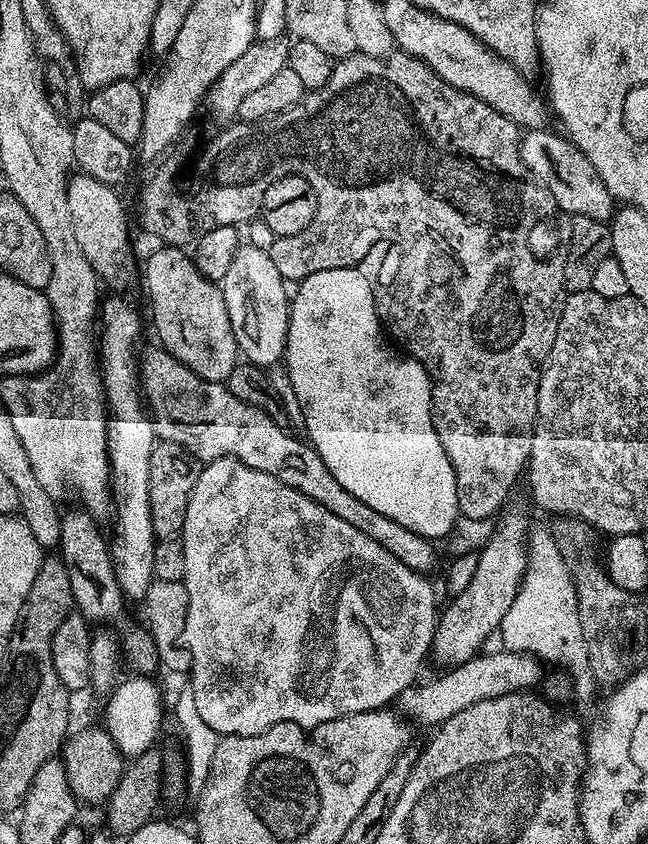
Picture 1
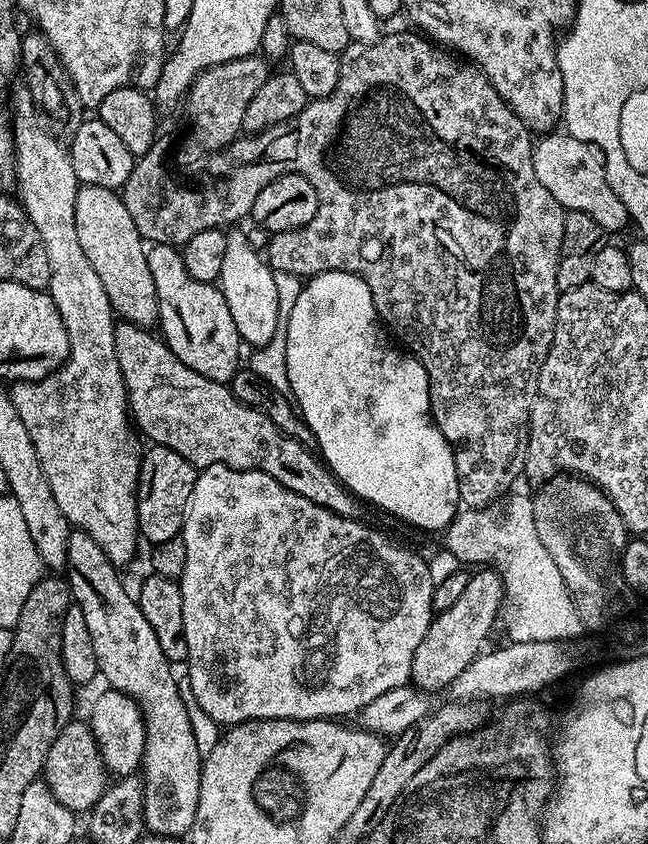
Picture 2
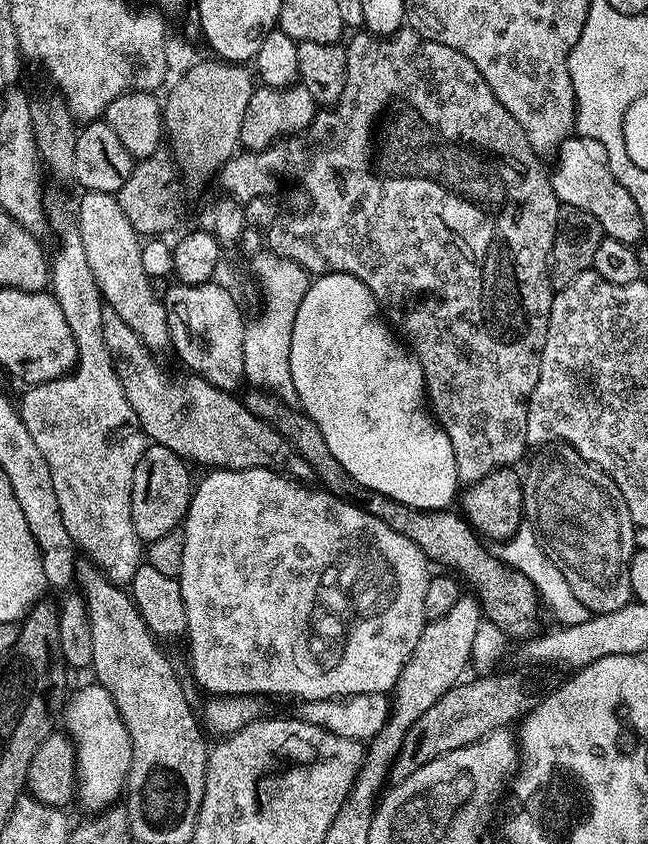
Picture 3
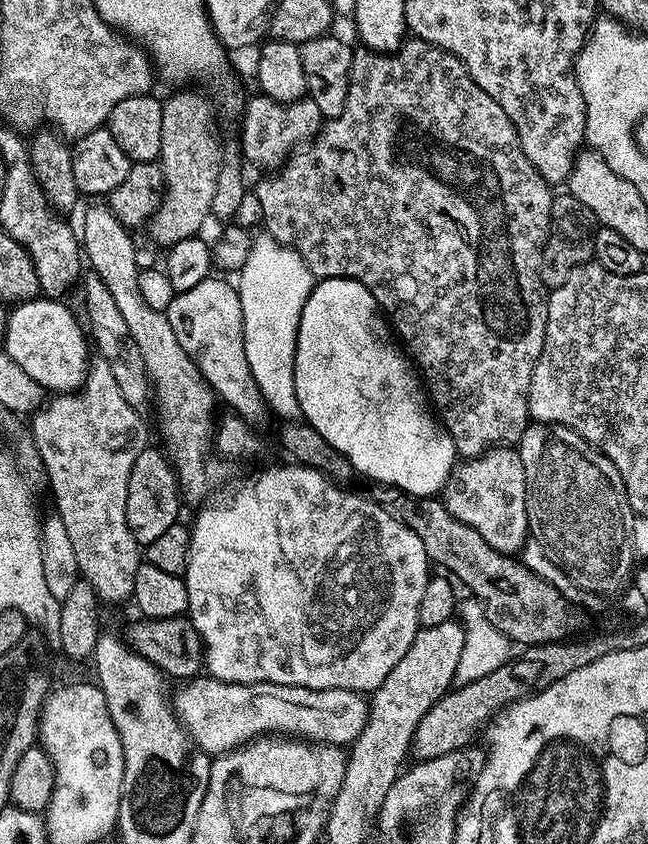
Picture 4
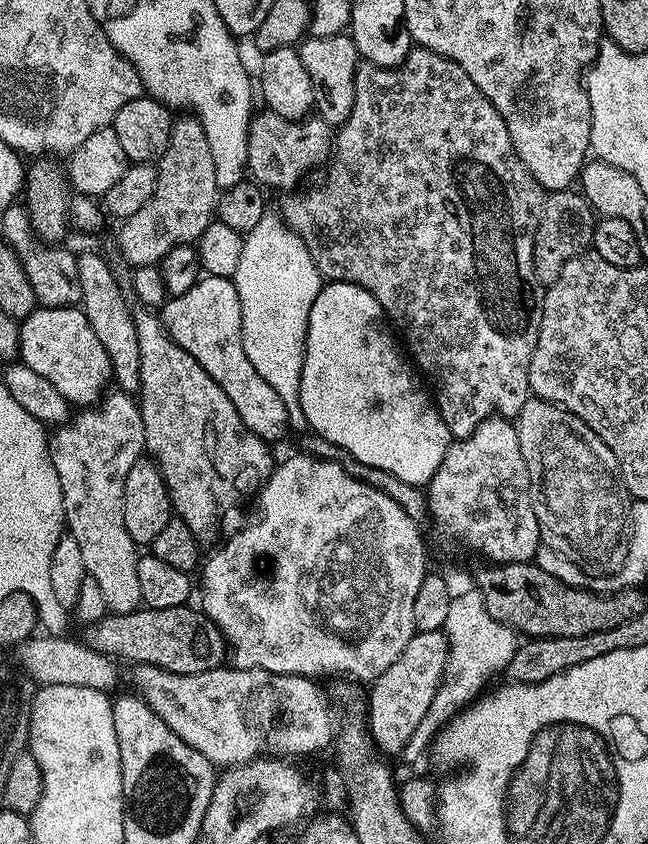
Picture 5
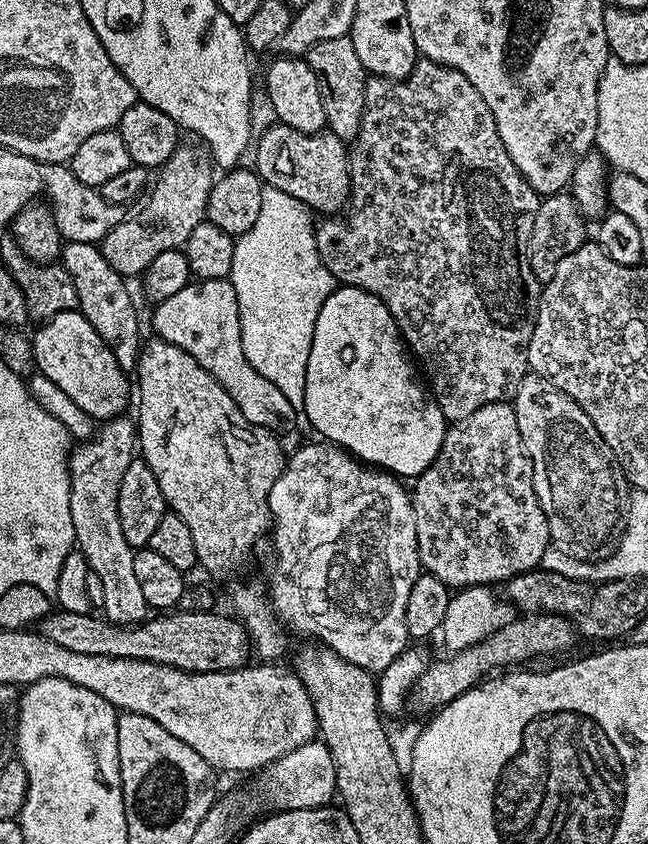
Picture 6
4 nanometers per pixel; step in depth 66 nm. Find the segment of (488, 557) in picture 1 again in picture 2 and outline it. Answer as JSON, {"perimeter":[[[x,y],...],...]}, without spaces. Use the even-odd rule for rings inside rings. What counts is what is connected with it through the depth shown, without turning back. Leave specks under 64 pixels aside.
{"perimeter":[[[484,566],[473,571],[466,582],[466,591],[454,601],[450,610],[435,613],[431,626],[426,630],[426,638],[418,642],[418,650],[414,650],[411,683],[429,694],[435,694],[439,688],[447,689],[452,680],[458,678],[458,674],[462,674],[462,670],[466,670],[466,666],[470,666],[470,662],[474,662],[487,645],[484,643],[492,632],[492,623],[496,624],[501,615],[504,596],[504,583],[495,570]]]}

